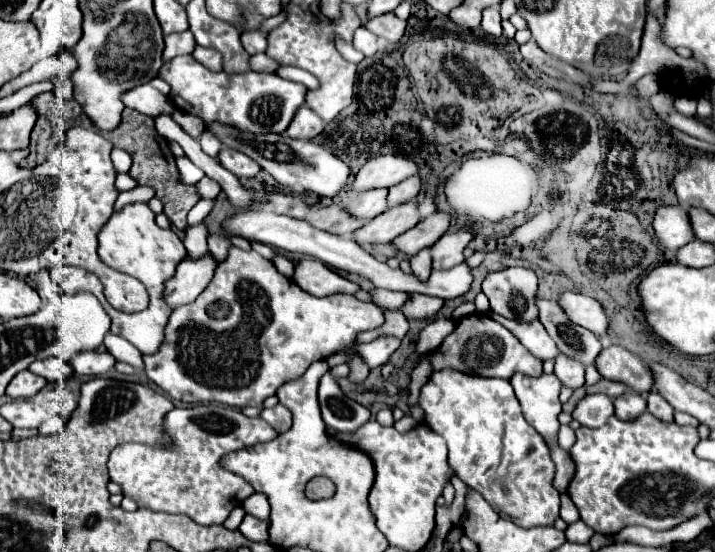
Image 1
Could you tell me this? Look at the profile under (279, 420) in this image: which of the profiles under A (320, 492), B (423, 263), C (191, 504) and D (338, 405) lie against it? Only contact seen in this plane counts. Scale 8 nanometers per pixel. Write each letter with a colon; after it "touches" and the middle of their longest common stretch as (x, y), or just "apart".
A: apart
B: apart
C: touches (269, 424)
D: apart

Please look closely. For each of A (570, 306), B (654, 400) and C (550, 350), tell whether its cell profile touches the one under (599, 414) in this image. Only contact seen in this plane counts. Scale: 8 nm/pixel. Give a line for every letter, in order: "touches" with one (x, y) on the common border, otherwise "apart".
A: apart
B: apart
C: apart

